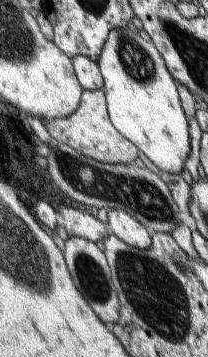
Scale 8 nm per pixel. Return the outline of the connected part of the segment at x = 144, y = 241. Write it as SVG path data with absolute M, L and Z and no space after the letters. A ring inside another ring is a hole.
M112 209L107 211L108 228L120 240L134 248L147 249L152 244L151 232L126 211Z

